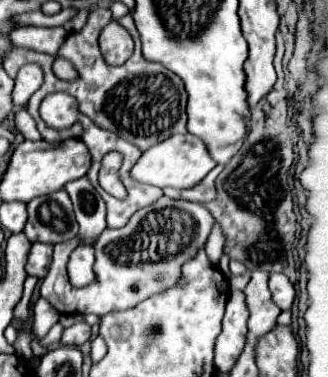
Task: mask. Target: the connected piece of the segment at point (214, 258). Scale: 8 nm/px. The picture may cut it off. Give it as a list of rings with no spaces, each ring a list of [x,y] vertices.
[[[214,224],[214,230],[212,230],[212,234],[210,234],[210,240],[206,242],[206,254],[210,256],[210,262],[216,266],[218,264],[218,260],[222,258],[222,234],[220,234],[222,230],[220,230],[220,226],[218,224]]]

